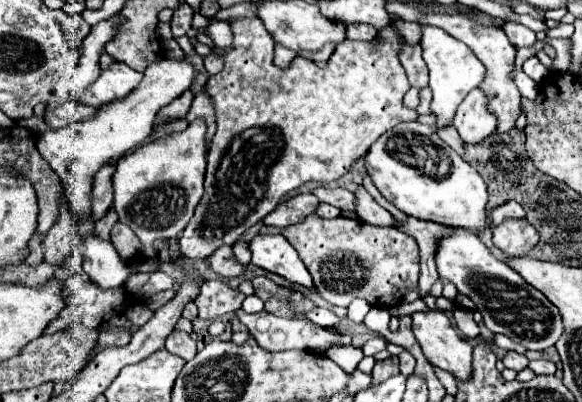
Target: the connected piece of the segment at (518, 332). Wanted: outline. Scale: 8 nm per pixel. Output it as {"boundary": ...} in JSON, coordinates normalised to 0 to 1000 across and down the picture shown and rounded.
{"boundary":[[[784,570],[756,590],[749,619],[749,664],[756,694],[784,709],[787,729],[808,739],[845,828],[863,828],[904,868],[935,873],[966,833],[966,789],[959,769],[914,709],[907,709],[880,664],[852,644],[842,619],[811,575]]]}

